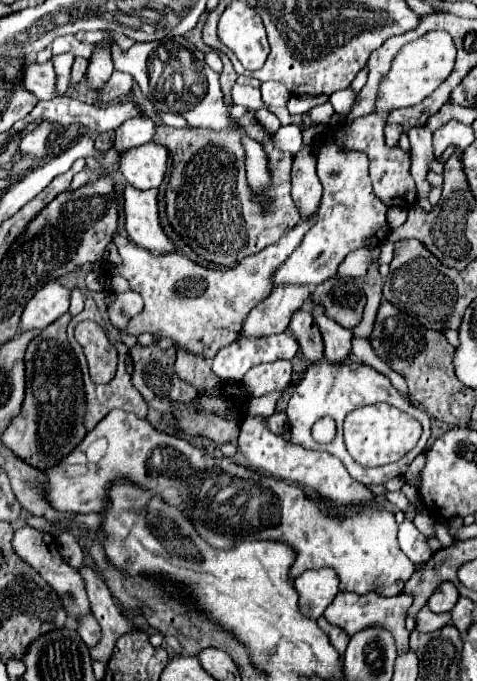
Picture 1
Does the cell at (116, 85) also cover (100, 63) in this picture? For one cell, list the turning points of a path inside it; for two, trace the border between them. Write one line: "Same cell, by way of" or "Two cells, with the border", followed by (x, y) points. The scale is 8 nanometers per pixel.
Two cells, with the border (97, 91), (104, 87), (106, 81), (112, 76), (112, 73), (115, 70)

